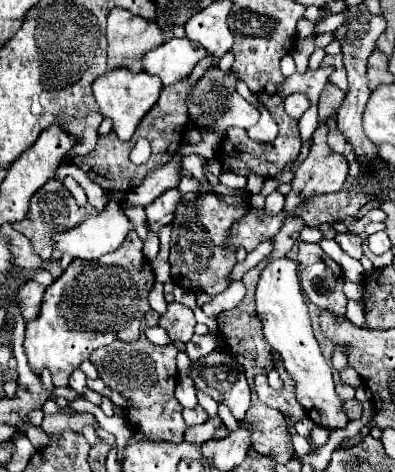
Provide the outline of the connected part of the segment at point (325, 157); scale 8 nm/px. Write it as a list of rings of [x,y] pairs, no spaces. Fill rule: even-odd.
[[[323,125],[313,133],[311,153],[295,173],[295,179],[291,183],[293,189],[287,195],[287,207],[285,209],[293,211],[299,203],[303,203],[307,197],[311,197],[315,193],[335,193],[335,191],[339,191],[345,183],[345,177],[347,177],[347,161],[345,161],[345,157],[341,157],[341,155],[337,155],[329,149],[329,145],[327,145],[327,125]]]

